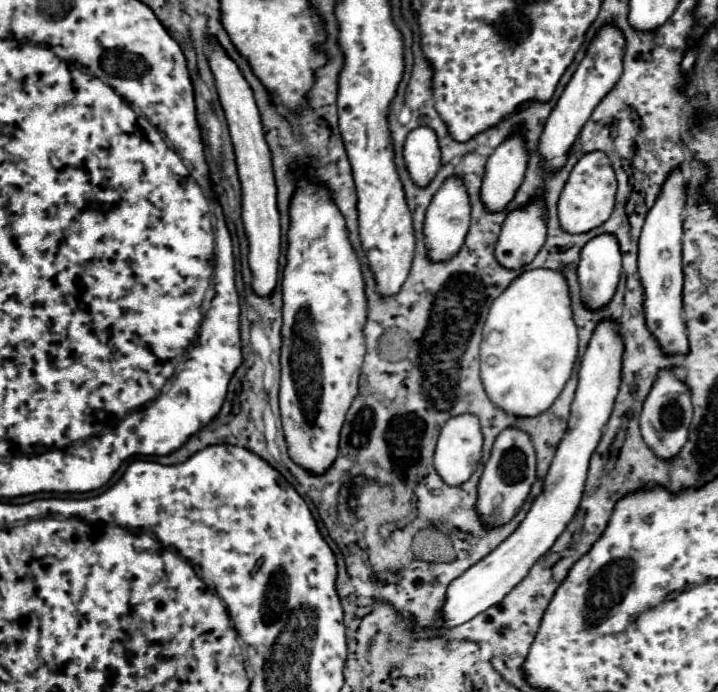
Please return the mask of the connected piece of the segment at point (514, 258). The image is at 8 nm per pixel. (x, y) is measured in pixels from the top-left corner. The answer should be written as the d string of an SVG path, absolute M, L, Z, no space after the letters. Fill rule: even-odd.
M532 201L528 207L508 213L500 237L496 241L494 257L506 269L520 269L528 265L546 241L544 203Z

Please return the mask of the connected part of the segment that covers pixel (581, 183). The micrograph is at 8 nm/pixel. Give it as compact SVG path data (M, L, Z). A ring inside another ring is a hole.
M600 151L584 155L576 163L576 167L572 169L572 173L570 173L570 177L564 185L564 191L558 199L560 227L566 233L572 233L572 235L588 233L588 231L600 227L612 215L614 197L616 197L616 175L612 171L612 165L610 165L608 157Z

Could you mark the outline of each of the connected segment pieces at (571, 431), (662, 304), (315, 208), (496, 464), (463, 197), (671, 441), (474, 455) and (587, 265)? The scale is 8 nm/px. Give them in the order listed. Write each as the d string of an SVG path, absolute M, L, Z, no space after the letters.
M610 321L600 323L582 357L580 373L578 373L578 389L572 401L568 429L558 445L550 471L544 479L542 493L534 499L520 527L500 547L496 547L490 555L486 555L482 561L478 561L474 567L470 567L466 573L462 573L458 579L454 579L448 585L444 603L440 607L442 623L440 625L434 623L432 629L436 631L452 629L456 625L470 621L472 617L486 611L488 607L498 605L506 597L506 593L510 593L526 577L526 573L538 561L538 557L542 557L554 545L558 535L566 529L566 525L570 523L570 519L574 517L580 505L590 457L612 413L612 405L620 385L622 353L624 353L624 343L622 343L622 337L616 333L614 325Z
M680 169L672 171L662 187L656 205L650 209L638 243L638 277L644 289L644 319L664 355L686 355L688 335L682 319L682 207L686 181Z
M312 171L298 179L298 189L290 203L290 247L282 279L284 343L280 357L280 413L292 461L320 475L338 455L344 415L358 393L358 375L366 353L362 333L366 323L366 295L360 263L348 241L344 217L328 191L316 185L310 175Z
M504 429L492 447L492 455L484 465L482 479L478 483L476 513L484 527L506 525L524 505L528 493L536 481L536 453L530 437L520 429Z
M450 177L450 179L446 179L446 183L440 187L440 191L434 195L432 203L426 209L424 243L426 243L428 259L432 263L450 261L464 245L468 225L470 225L470 203L468 203L466 187L462 185L462 181L458 177Z
M660 371L658 379L644 401L644 411L640 415L640 431L646 445L660 459L672 459L684 447L688 439L688 425L692 421L692 403L690 391L684 381L676 379L670 371Z
M458 415L454 419L448 419L446 425L440 431L436 453L434 453L434 469L442 477L442 481L450 487L462 485L470 479L476 465L482 457L482 431L478 417L474 415Z
M600 235L584 245L578 263L578 283L582 301L590 311L600 311L612 301L620 273L622 257L614 235Z

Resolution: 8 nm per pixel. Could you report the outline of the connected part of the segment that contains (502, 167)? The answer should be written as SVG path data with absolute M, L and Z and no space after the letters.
M516 129L500 147L494 149L486 163L480 199L488 213L500 213L508 207L524 179L526 165L528 151L522 133Z

